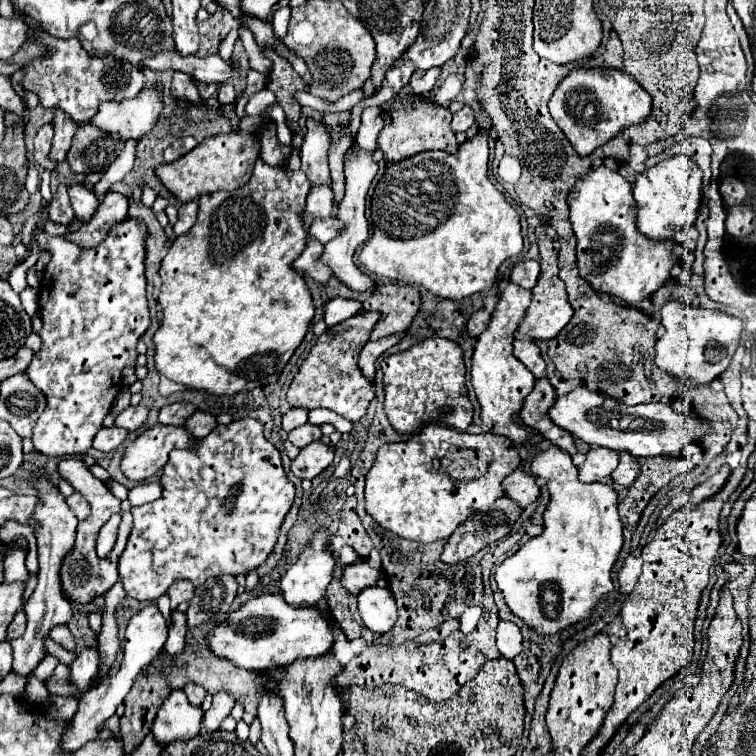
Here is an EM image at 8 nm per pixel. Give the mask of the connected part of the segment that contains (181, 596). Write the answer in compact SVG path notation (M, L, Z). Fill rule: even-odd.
M175 581L167 591L167 595L171 597L171 609L177 609L181 601L189 601L193 597L193 591L195 587L191 581Z

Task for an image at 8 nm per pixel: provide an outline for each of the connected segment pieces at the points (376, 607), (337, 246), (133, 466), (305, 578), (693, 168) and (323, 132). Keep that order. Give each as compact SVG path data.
M367 587L357 595L363 625L373 633L387 633L397 621L397 607L387 587Z
M355 149L347 153L347 163L345 163L345 197L343 203L339 203L339 211L337 211L337 219L343 221L343 231L333 240L329 241L327 251L323 251L321 259L325 265L331 267L333 275L351 291L363 293L367 289L373 289L375 282L363 275L355 265L354 255L359 246L361 246L369 238L370 222L365 217L365 195L369 191L369 185L373 181L377 173L377 163L371 159L371 153L363 151L363 149Z
M157 425L139 435L135 443L125 449L121 471L129 481L143 483L163 469L173 449L187 449L191 443L193 439L183 427Z
M319 527L313 535L309 545L301 551L299 559L289 567L289 571L281 579L281 593L289 605L315 605L325 597L325 589L333 577L335 557L329 551L329 529Z
M689 155L669 157L655 167L637 173L633 197L637 201L637 229L649 239L673 239L677 229L693 225L701 203L701 169Z
M307 119L307 135L301 145L301 169L313 185L331 185L327 147L329 147L327 129Z

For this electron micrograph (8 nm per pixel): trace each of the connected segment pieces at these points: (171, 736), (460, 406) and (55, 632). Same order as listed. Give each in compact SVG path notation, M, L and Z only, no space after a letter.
M177 689L171 691L171 695L159 707L157 717L151 725L151 733L155 735L157 743L163 743L163 747L173 741L185 741L199 733L201 717L203 709L191 707L185 693Z
M433 337L381 361L385 383L385 415L395 431L415 433L425 423L445 423L465 431L473 421L473 405L465 387L463 351L455 341Z
M55 625L55 627L49 631L49 635L51 635L53 639L59 639L59 641L61 641L59 645L63 645L67 651L73 651L71 635L67 633L67 627L65 627L65 625Z

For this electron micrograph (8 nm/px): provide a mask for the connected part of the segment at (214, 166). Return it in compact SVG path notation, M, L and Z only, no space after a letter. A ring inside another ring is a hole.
M243 131L215 135L211 139L205 139L205 143L197 145L191 153L183 155L175 163L159 165L155 169L155 175L181 203L189 203L199 199L205 193L235 191L241 185L245 185L251 177L257 157L259 157L259 143L255 135L243 133Z

